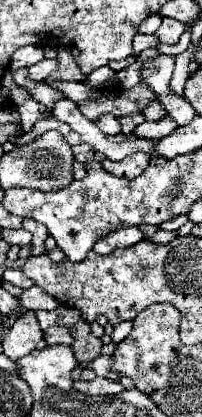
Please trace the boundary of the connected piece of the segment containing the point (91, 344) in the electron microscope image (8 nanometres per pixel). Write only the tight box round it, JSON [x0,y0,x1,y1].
[69,318,103,364]

